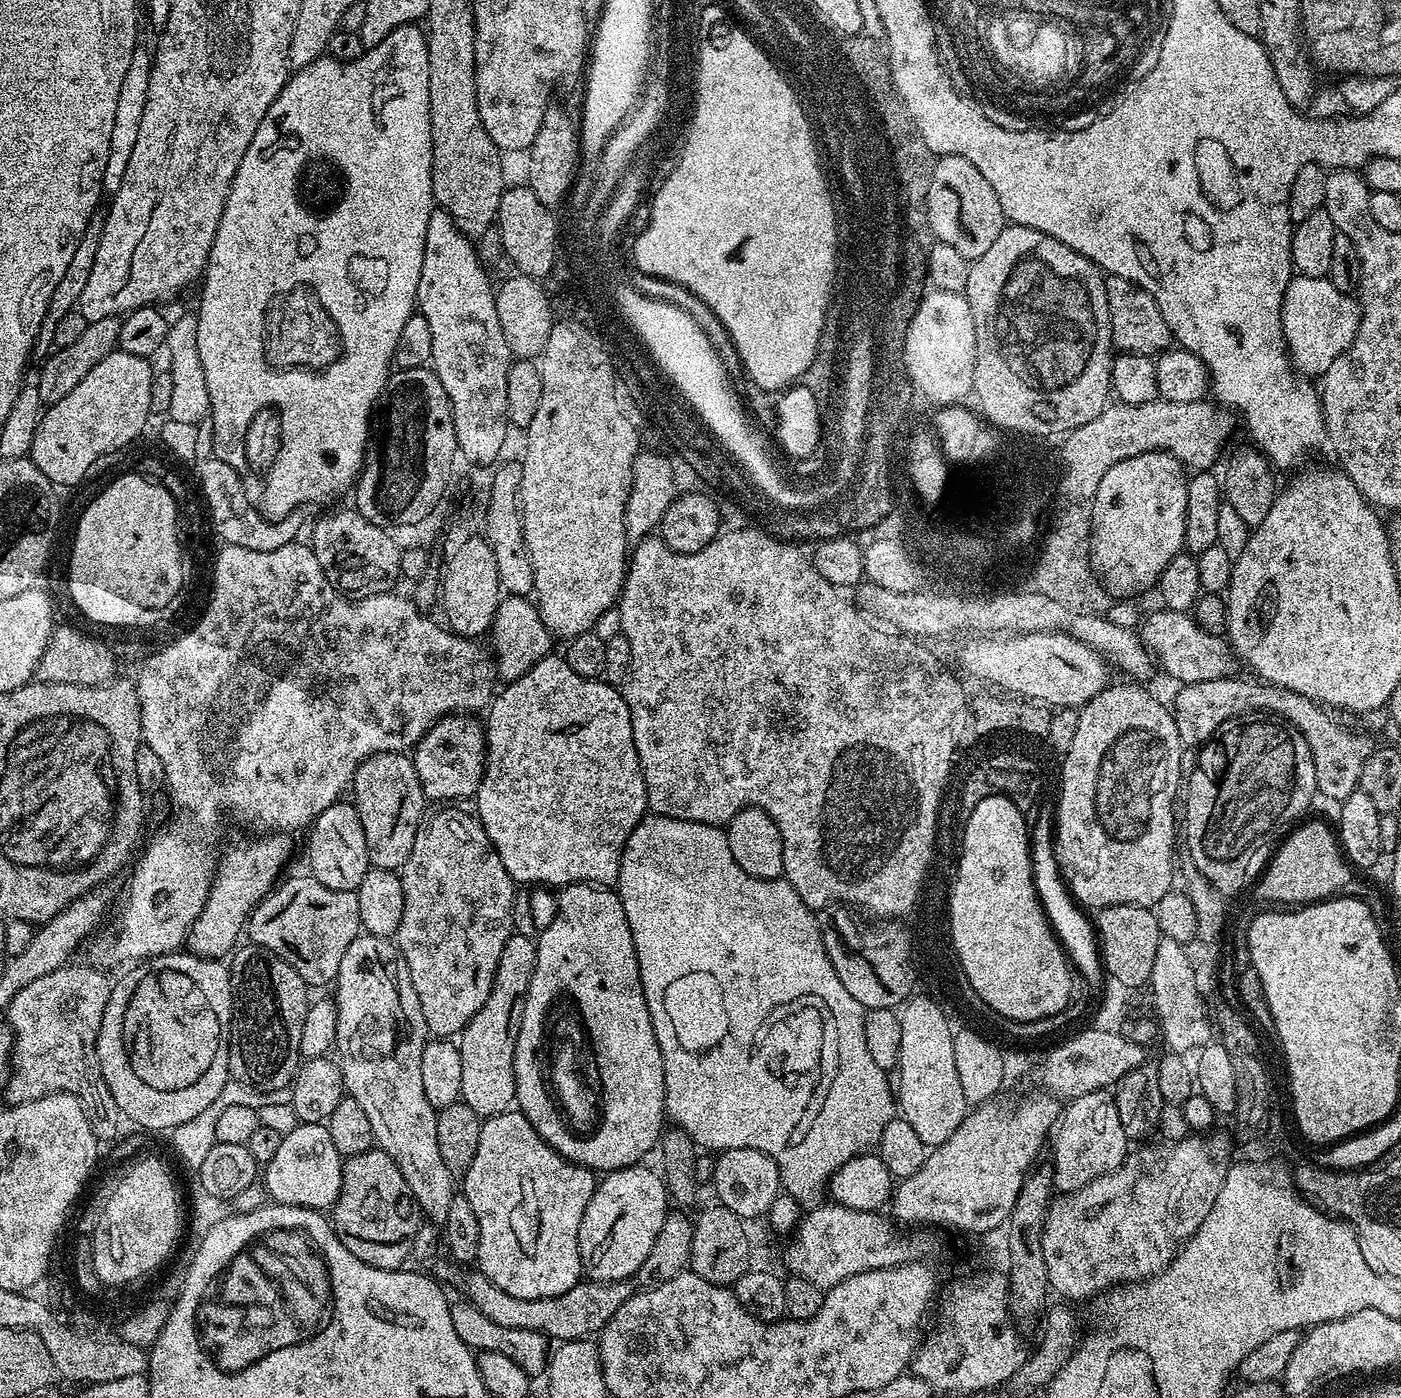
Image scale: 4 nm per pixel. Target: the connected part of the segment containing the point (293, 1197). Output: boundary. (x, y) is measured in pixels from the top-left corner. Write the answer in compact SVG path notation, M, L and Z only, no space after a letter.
M297 1123L294 1126L283 1135L279 1149L264 1166L262 1183L273 1203L329 1209L335 1204L341 1190L343 1157L335 1149L325 1123Z

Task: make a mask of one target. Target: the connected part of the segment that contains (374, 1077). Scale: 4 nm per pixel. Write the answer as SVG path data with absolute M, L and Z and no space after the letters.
M356 936L354 942L346 946L346 955L342 957L342 966L338 966L334 981L335 988L338 1026L334 1048L337 1053L340 1051L338 1063L344 1076L344 1091L354 1098L354 1102L358 1102L358 1106L362 1106L366 1118L370 1118L373 1141L382 1151L390 1154L390 1158L394 1158L421 1213L431 1223L442 1226L454 1195L454 1177L450 1170L446 1170L446 1162L442 1162L442 1154L438 1151L437 1109L430 1106L422 1086L422 1054L430 1033L426 1018L422 1018L422 1006L418 1006L414 982L410 982L410 970L399 947L387 936Z

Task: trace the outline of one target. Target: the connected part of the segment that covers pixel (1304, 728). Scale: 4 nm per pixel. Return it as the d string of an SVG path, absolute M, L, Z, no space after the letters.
M1227 676L1176 688L1176 697L1170 700L1170 711L1174 718L1174 726L1178 726L1181 745L1202 746L1214 735L1218 726L1222 726L1222 722L1247 716L1249 712L1267 712L1270 716L1287 720L1298 729L1302 738L1306 738L1314 758L1316 791L1321 797L1324 795L1328 800L1339 802L1357 791L1362 766L1366 763L1366 758L1370 758L1374 747L1374 741L1370 737L1343 728L1332 718L1331 711L1325 710L1316 701L1302 694L1294 694L1294 690L1286 690L1282 686L1269 684L1259 678L1240 679L1236 676Z

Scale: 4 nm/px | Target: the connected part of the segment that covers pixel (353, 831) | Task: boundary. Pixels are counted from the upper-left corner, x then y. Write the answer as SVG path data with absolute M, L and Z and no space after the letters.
M337 802L326 806L326 810L322 810L322 814L312 821L308 834L310 875L322 882L322 886L330 886L330 890L355 892L370 867L366 834L362 834L362 822L355 804Z

